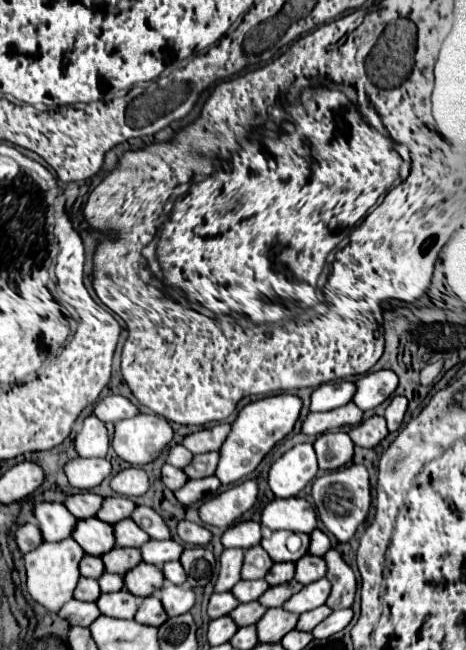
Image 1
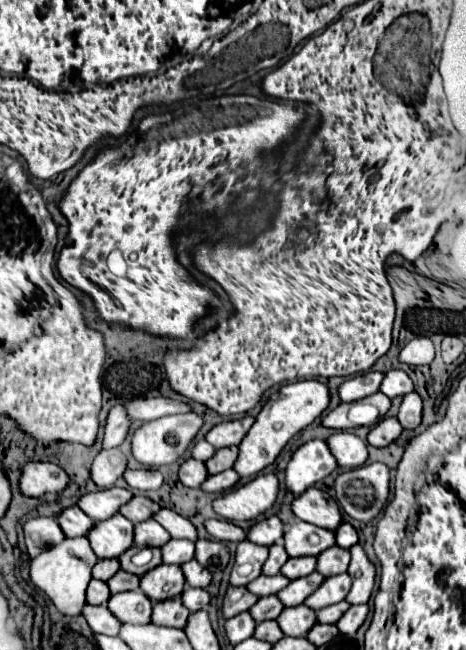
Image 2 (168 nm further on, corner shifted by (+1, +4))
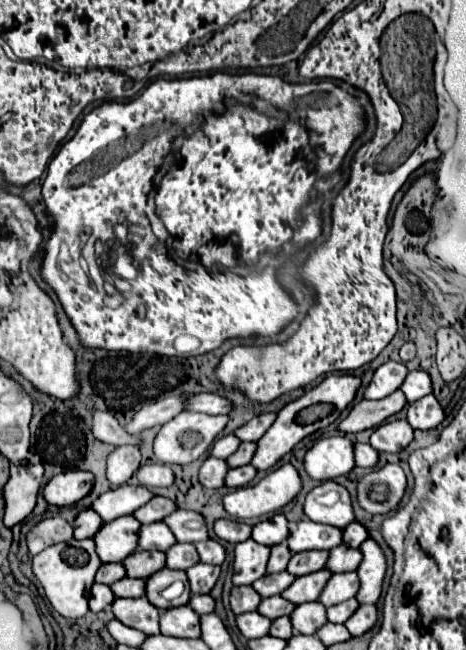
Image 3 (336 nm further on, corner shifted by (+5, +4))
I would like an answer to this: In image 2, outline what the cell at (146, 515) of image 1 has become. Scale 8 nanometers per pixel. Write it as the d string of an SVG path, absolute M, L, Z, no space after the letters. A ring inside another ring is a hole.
M161 508L153 518L155 518L173 538L187 538L187 540L191 540L191 542L197 540L197 530L195 530L195 526L193 526L187 518L183 518L181 514L177 514L177 512L169 510L169 508Z

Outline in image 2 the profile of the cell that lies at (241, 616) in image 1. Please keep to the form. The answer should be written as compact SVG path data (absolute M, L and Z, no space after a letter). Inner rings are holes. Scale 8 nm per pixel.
M265 596L259 598L259 602L249 612L255 618L255 622L263 622L263 620L275 620L275 616L283 612L283 608L285 606L277 600L277 596Z

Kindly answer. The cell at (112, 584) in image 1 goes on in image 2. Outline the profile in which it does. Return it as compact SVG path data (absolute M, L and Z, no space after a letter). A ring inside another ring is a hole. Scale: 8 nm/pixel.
M119 570L109 582L107 582L111 594L117 594L117 592L129 592L129 590L137 590L139 588L139 576L135 574L129 574L129 572L123 572Z

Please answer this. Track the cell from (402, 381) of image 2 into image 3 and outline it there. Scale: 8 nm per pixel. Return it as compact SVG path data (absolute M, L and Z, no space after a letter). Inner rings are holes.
M411 370L411 372L407 372L407 380L403 380L403 384L401 384L399 390L405 394L407 402L415 402L421 396L431 394L429 374L423 372L423 370Z

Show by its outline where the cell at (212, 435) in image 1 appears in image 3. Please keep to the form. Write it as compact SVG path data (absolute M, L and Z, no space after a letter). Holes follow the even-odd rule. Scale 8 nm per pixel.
M271 412L255 416L247 424L239 426L237 430L233 430L233 436L239 436L241 442L255 442L265 434L265 430L273 424L273 420L275 420L275 414L271 414Z

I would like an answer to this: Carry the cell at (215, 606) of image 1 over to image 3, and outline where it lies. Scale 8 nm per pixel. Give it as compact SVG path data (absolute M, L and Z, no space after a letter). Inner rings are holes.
M233 586L231 598L229 598L233 614L251 612L259 606L259 602L261 602L261 596L251 586Z

